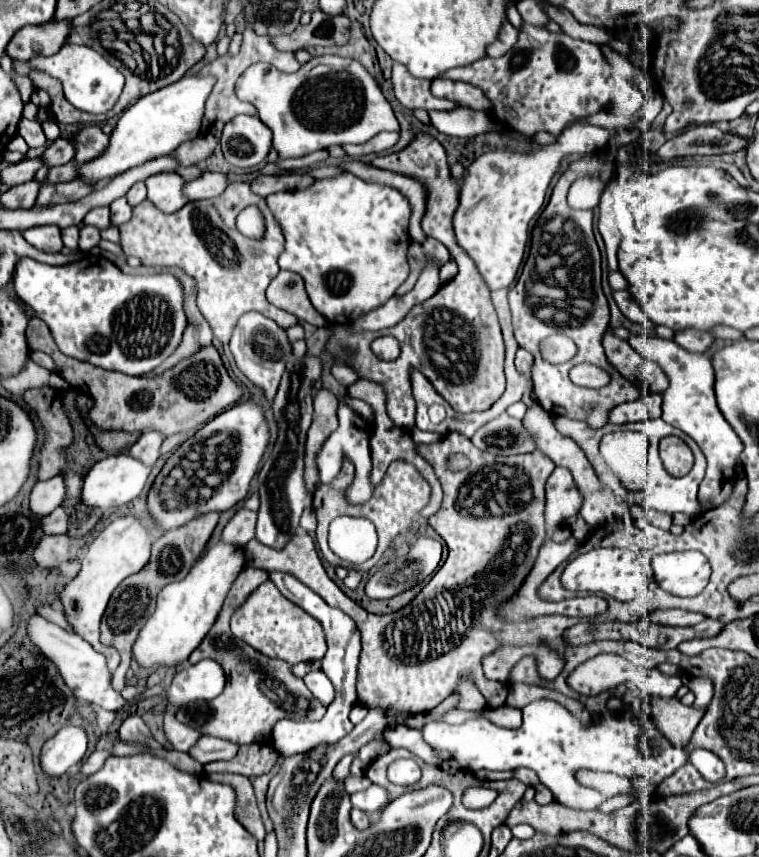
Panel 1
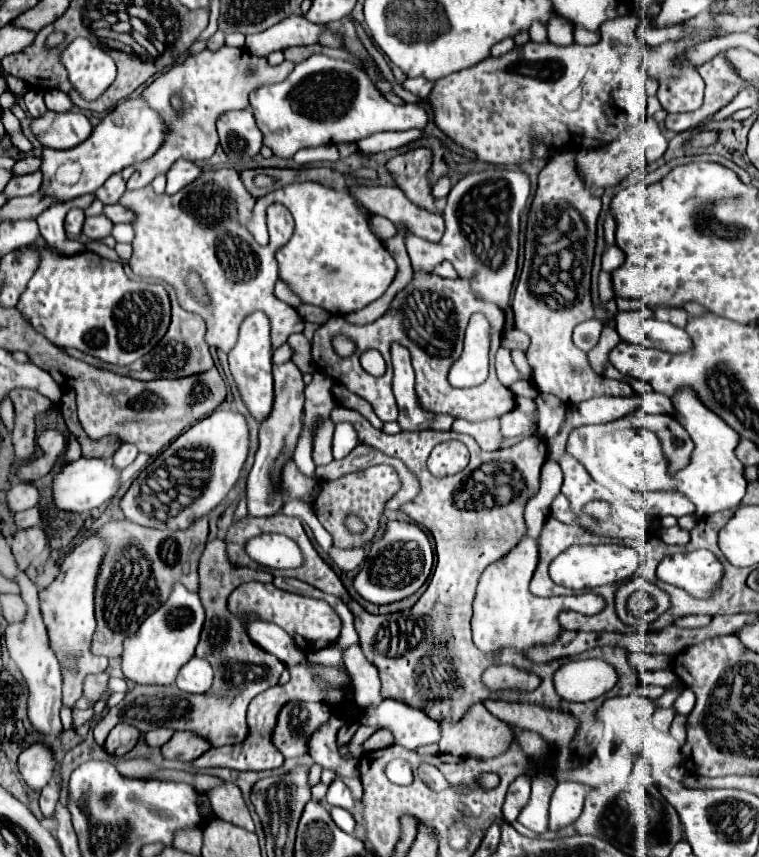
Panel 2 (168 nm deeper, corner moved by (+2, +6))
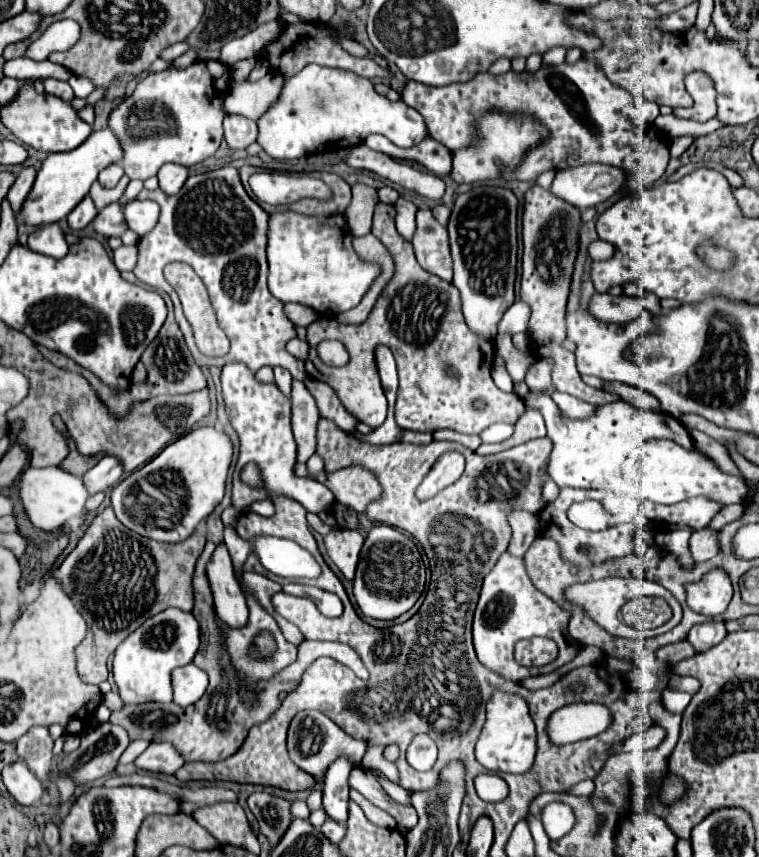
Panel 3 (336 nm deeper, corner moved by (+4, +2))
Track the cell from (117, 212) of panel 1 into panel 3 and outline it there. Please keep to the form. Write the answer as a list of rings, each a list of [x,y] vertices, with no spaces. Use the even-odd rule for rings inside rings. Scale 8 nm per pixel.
[[[112,163],[110,167],[106,167],[106,169],[102,169],[102,171],[100,171],[98,181],[102,183],[102,187],[112,189],[112,187],[116,187],[116,183],[120,181],[120,177],[122,177],[122,175],[124,175],[124,169],[122,169],[118,163]]]

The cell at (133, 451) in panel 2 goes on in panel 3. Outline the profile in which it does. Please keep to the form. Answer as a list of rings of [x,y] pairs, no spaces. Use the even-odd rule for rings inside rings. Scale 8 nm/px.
[[[102,457],[88,473],[84,473],[84,487],[88,489],[90,495],[100,493],[100,491],[108,491],[112,489],[120,479],[122,479],[124,471],[122,465],[116,457]]]

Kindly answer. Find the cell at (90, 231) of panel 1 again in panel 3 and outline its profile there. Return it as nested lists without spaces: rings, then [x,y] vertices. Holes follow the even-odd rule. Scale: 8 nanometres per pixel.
[[[110,203],[108,207],[104,207],[98,213],[98,217],[94,219],[94,229],[96,229],[96,233],[100,233],[104,237],[120,237],[128,229],[128,223],[122,213],[122,205]]]

